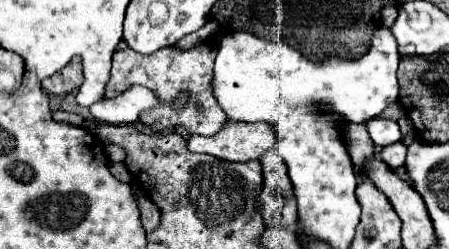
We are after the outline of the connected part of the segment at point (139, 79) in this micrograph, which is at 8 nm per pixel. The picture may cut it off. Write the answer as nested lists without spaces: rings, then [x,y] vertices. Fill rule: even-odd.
[[[199,43],[187,51],[183,49],[161,49],[155,55],[139,55],[133,49],[119,49],[113,53],[113,67],[111,67],[111,79],[105,87],[105,99],[113,99],[127,91],[131,85],[143,85],[151,89],[157,99],[161,101],[159,107],[147,109],[139,115],[139,121],[147,127],[151,127],[155,133],[173,131],[177,125],[183,125],[189,133],[211,137],[223,129],[227,123],[225,111],[219,107],[213,91],[213,61],[217,55],[217,47],[213,43]],[[179,93],[187,93],[187,105],[175,107],[173,101],[179,97]]]

